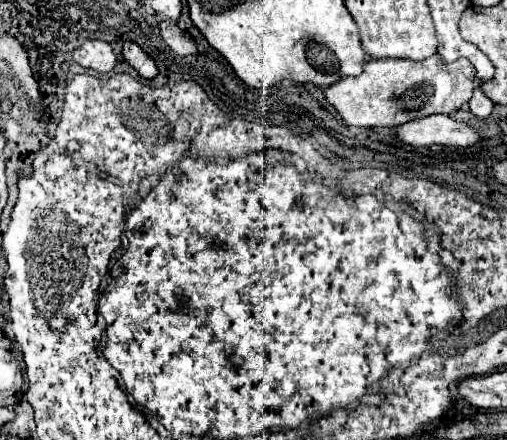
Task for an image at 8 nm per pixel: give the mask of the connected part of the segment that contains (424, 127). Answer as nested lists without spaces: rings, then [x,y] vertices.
[[[441,114],[411,120],[393,130],[397,140],[409,146],[433,146],[433,144],[471,146],[479,140],[473,128],[469,128],[459,120],[453,120],[451,116],[441,116]]]

